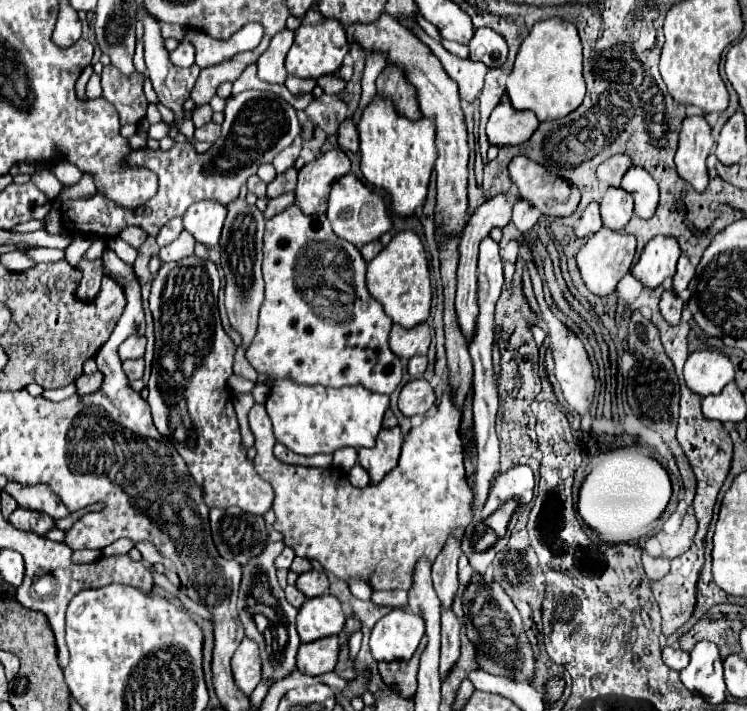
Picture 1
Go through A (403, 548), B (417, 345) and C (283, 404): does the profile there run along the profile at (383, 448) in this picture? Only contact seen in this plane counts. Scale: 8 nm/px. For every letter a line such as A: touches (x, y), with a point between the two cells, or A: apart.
A: touches (391, 469)
B: apart
C: touches (375, 441)

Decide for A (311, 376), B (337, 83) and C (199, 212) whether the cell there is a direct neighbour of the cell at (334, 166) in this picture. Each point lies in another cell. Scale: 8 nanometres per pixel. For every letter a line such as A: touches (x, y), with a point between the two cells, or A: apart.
A: touches (307, 214)
B: apart
C: apart

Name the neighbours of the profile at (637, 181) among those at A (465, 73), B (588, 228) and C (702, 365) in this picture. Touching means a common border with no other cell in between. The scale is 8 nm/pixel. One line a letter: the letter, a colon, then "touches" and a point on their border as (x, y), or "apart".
A: apart
B: apart
C: apart

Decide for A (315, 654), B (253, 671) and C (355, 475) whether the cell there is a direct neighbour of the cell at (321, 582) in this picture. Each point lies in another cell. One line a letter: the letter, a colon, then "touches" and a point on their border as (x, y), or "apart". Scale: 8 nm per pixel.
A: apart
B: apart
C: apart

